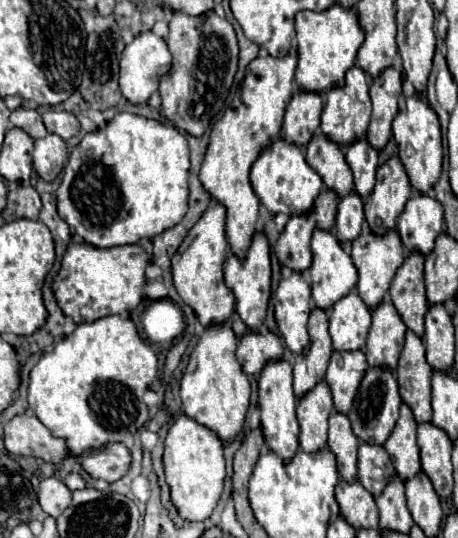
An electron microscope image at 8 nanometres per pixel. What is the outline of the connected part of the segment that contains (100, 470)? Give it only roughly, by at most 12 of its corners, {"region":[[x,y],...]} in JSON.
{"region":[[124,444],[82,454],[92,478],[116,482],[130,468]]}

